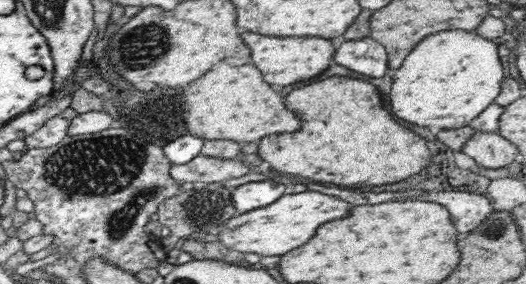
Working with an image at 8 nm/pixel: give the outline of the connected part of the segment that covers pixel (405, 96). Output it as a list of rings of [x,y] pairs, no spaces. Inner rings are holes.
[[[450,30],[426,37],[422,43],[416,45],[416,49],[406,57],[404,65],[396,71],[396,79],[390,91],[392,111],[408,123],[427,127],[433,131],[470,126],[489,105],[495,103],[500,93],[503,69],[506,65],[498,50],[497,40],[486,39],[477,32]]]

